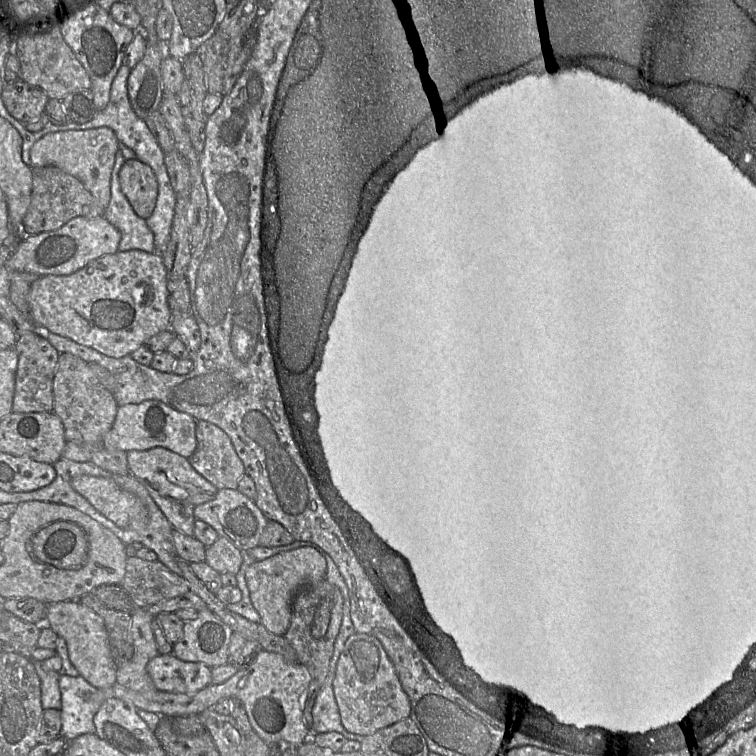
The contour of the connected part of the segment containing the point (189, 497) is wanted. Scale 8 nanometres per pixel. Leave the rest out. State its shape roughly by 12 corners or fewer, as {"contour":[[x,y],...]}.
{"contour":[[164,447],[127,452],[130,473],[174,529],[218,489]]}

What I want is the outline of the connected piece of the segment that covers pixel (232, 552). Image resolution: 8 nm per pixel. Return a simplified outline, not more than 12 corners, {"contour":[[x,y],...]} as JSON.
{"contour":[[219,536],[206,547],[205,562],[220,574],[236,576],[240,550]]}

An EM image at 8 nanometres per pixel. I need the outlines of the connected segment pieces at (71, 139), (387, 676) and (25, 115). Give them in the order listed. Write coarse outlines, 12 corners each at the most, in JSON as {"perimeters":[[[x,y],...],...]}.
{"perimeters":[[[108,127],[51,132],[31,168],[55,166],[105,208],[119,141]],[[355,632],[337,662],[341,723],[368,736],[410,715],[380,641]],[[21,79],[2,90],[7,111],[22,124],[35,121],[49,98]]]}

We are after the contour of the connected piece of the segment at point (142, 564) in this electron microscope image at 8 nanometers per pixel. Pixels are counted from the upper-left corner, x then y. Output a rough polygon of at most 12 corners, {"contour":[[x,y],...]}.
{"contour":[[128,557],[121,585],[137,608],[190,591],[159,560]]}

